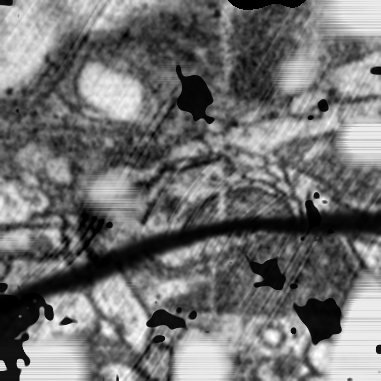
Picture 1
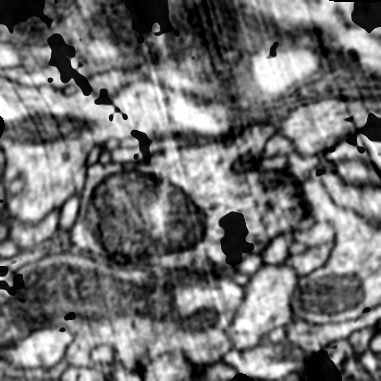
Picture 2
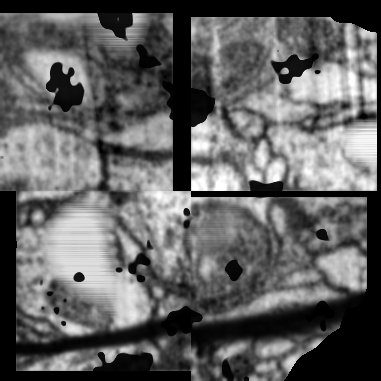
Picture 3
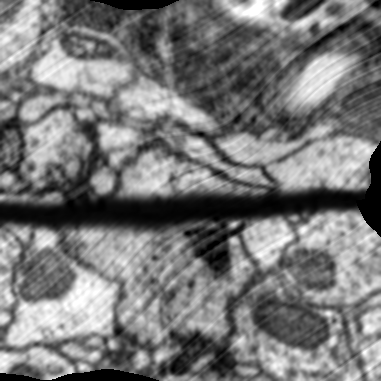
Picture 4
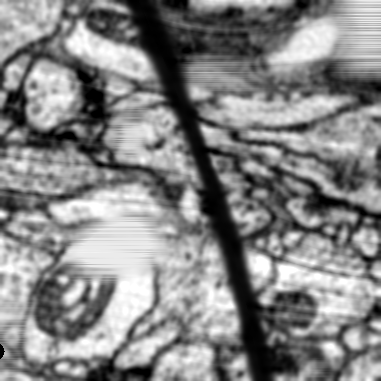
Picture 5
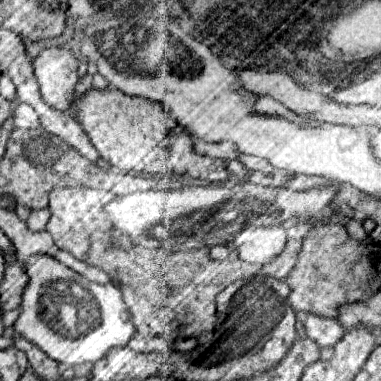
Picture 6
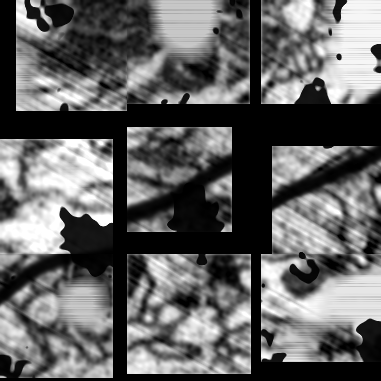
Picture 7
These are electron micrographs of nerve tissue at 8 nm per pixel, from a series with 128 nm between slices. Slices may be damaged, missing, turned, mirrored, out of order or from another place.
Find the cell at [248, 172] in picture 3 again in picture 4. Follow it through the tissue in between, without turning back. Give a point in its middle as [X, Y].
[115, 159]

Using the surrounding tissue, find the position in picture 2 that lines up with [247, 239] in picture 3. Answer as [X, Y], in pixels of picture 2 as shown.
[113, 197]

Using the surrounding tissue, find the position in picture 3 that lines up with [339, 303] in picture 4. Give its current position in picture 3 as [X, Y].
[47, 326]

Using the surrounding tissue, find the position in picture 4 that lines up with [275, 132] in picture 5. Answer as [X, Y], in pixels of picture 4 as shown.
[286, 165]

